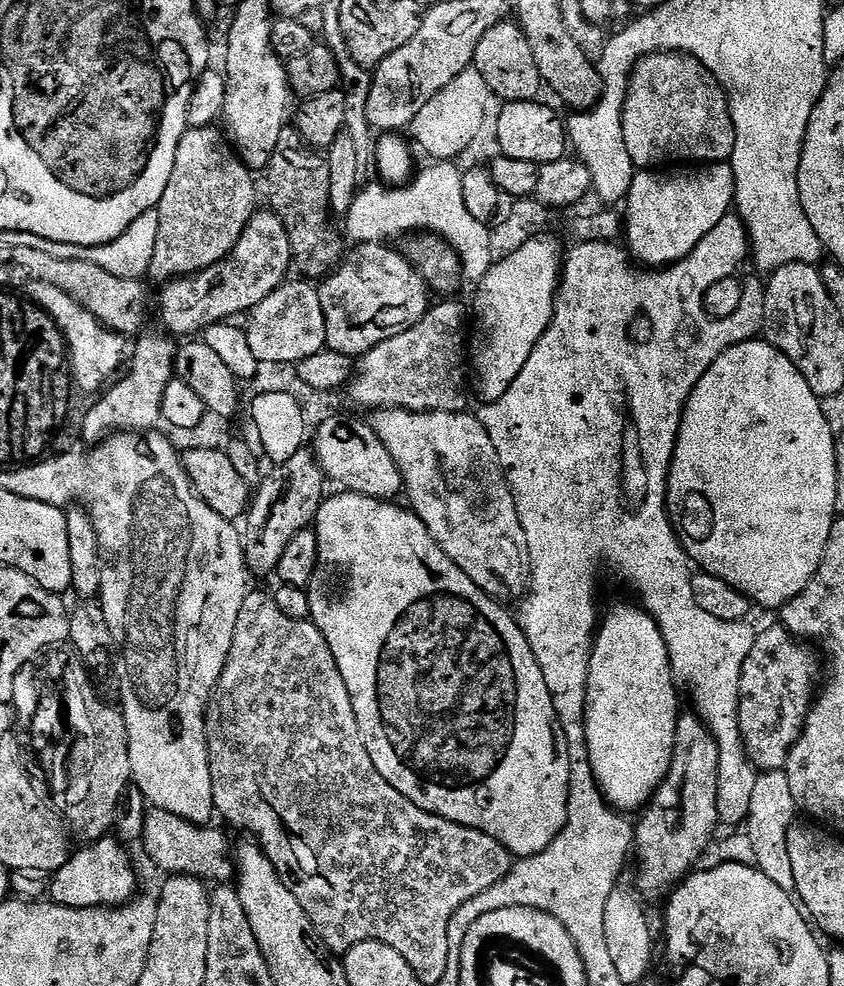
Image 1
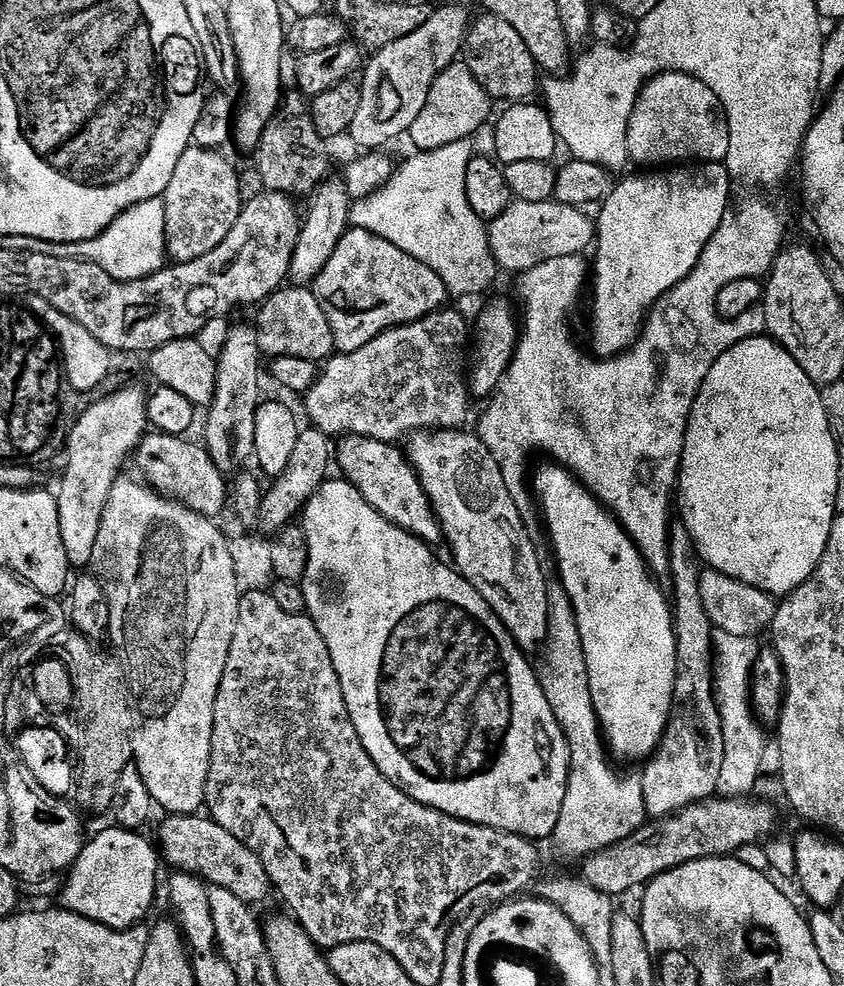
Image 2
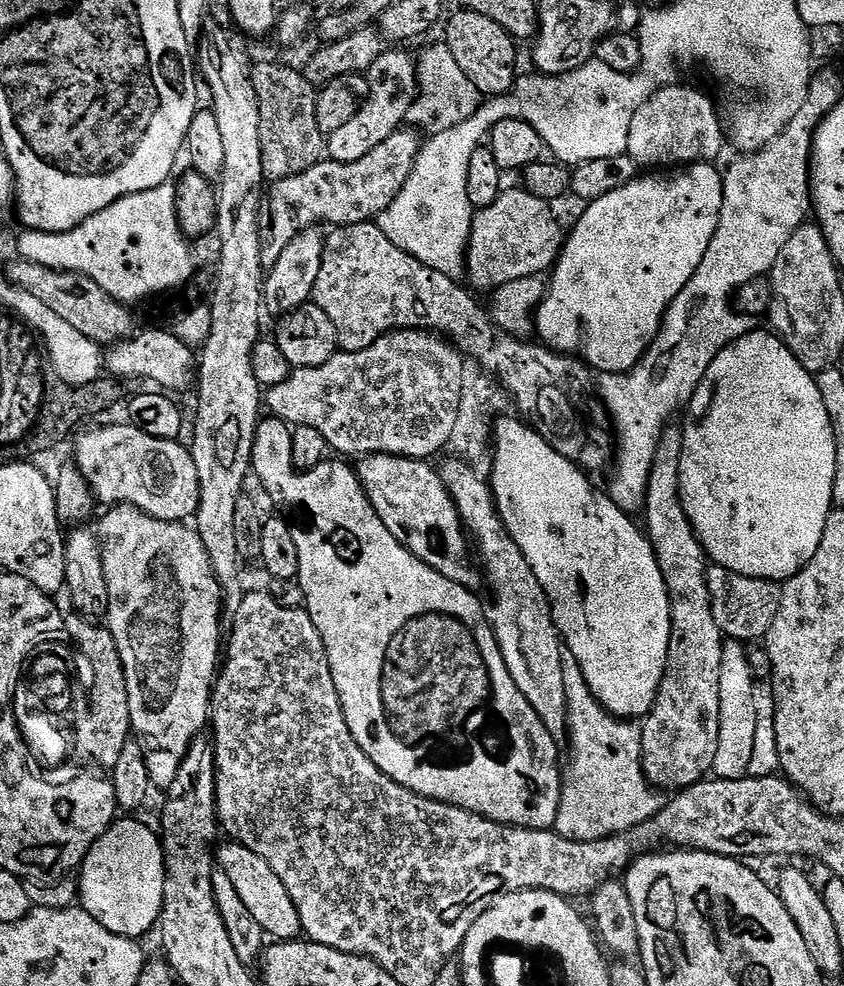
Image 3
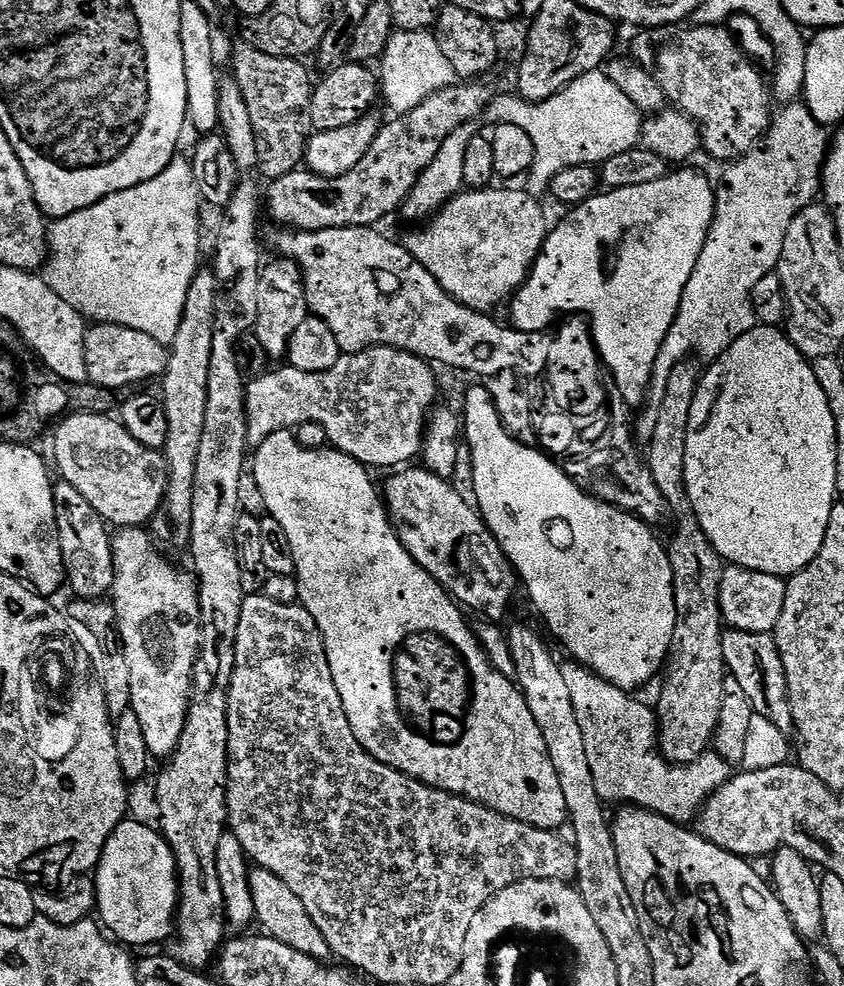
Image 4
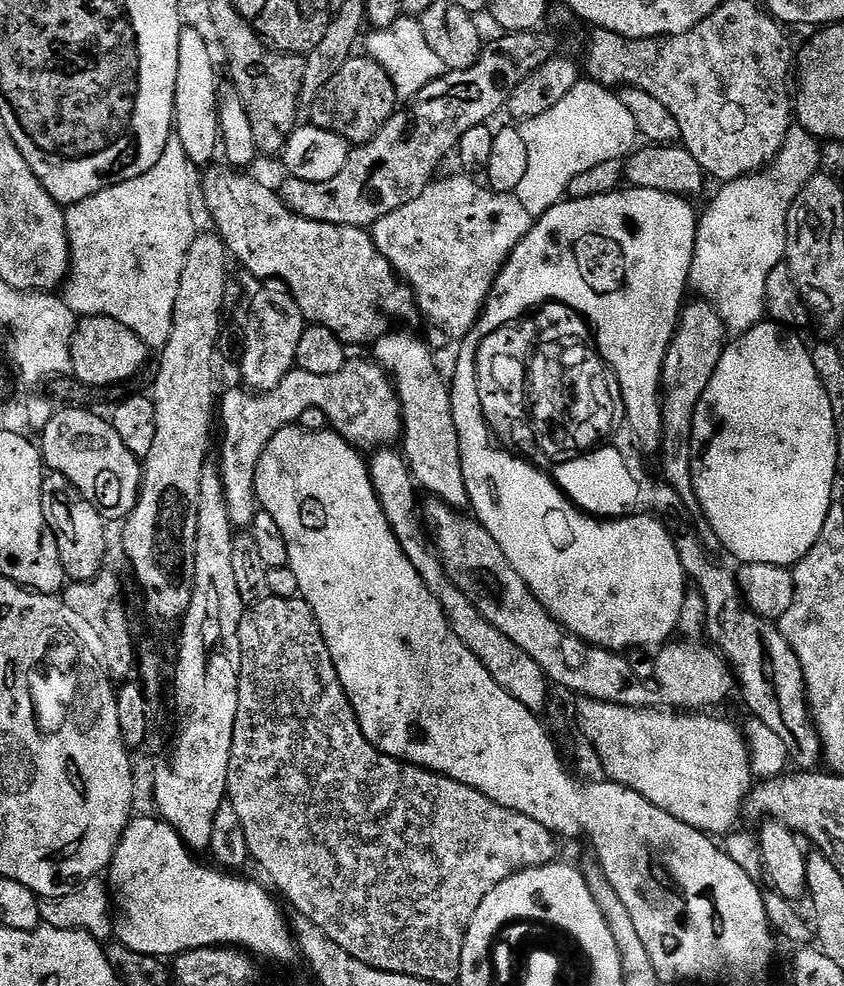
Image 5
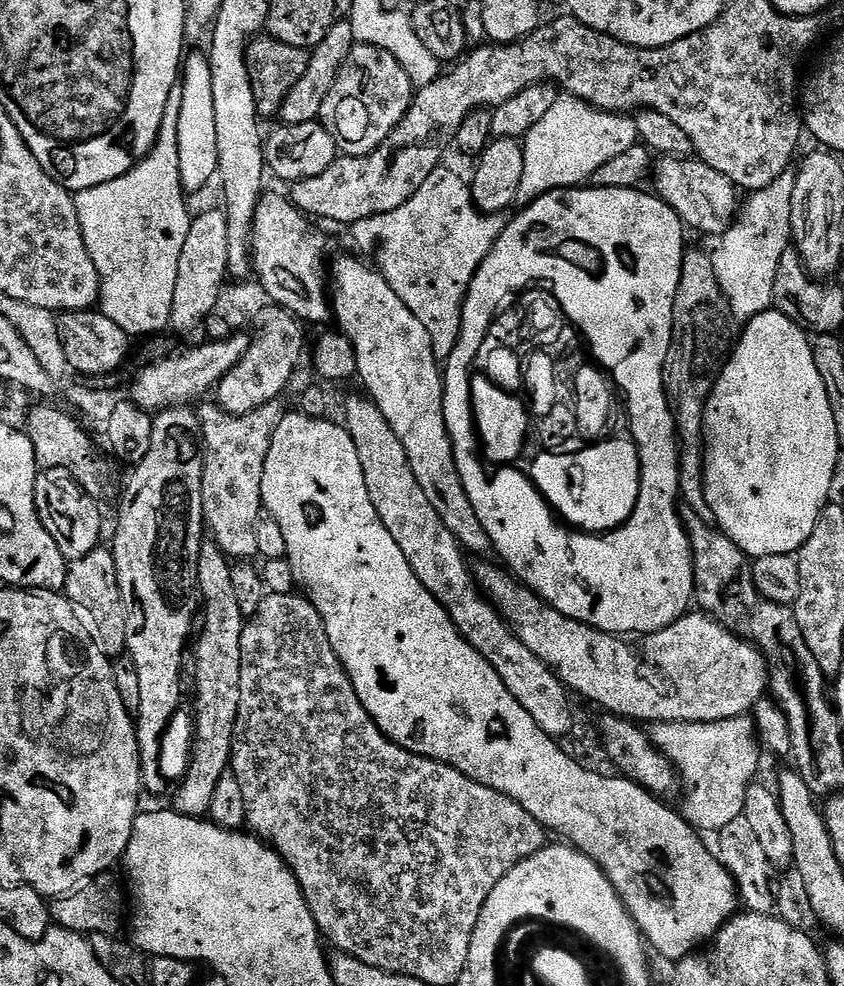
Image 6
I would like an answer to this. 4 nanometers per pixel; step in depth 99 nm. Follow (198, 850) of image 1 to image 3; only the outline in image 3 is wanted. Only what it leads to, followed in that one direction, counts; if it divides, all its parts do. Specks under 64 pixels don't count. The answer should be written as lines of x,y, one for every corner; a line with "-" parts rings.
235,842
227,843
224,845
221,843
218,848
219,871
224,872
230,878
234,890
238,890
238,898
242,898
243,904
250,909
251,916
258,921
258,926
262,926
265,937
276,942
301,939
302,929
298,910
290,898
290,890
286,890
282,878
274,874
270,862
266,862
266,858
254,854
254,850
246,846

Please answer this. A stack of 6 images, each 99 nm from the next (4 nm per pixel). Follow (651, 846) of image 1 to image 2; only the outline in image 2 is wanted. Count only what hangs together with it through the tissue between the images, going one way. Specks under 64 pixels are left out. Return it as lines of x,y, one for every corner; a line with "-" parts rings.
673,523
668,533
667,575
672,576
670,604
672,629
676,632
674,694
660,745
643,765
644,776
639,777
644,810
652,818
672,816
686,806
713,799
724,772
724,759
727,761
730,756
724,741
724,720
714,693
714,627
702,606
701,571
690,534
683,524

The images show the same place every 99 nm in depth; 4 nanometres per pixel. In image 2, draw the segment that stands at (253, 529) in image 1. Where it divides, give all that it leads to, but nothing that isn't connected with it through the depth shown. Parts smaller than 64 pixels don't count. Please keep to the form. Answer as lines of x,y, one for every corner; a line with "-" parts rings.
308,426
306,430
301,429
291,448
286,470
273,479
273,485
267,487
262,497
259,529
268,532
267,534
275,534
295,521
292,519
299,517
309,498
327,479
329,464
332,464
332,442
328,434
315,426

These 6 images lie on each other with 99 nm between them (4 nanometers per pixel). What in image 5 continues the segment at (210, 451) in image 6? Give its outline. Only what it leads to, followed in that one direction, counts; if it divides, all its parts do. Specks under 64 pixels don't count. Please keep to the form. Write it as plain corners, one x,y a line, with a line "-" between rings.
349,359
338,370
338,374
310,374
306,370
296,368
288,372
278,386
269,392
253,394
243,387
232,388
228,393
221,395
218,400
218,424
224,427
224,445
220,448
220,480
224,501
228,507
228,517
233,529
247,529
254,522
258,511
256,498
256,471
260,455
266,450
270,438
274,438
276,432
295,425
301,414
308,407
317,407
326,414
331,431
337,432
340,437
348,441
357,450
379,450
385,446
392,446
401,439
404,430
404,419
400,413
400,399
396,393
395,383
390,379
389,373
385,372
379,364
368,360

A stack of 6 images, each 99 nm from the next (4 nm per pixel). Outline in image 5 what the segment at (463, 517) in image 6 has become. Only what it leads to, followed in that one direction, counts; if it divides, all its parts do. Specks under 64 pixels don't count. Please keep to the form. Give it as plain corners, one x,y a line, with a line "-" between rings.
389,331
381,335
375,341
376,356
375,363
379,364
385,372
389,373
396,386
396,393
400,399
400,413
404,419
404,430
402,433
402,455
408,461
408,468
412,472
412,478
421,489
429,492
429,497
449,504
451,508
464,510
469,507
468,491
464,481
462,470
462,454
460,453
460,439
458,430
454,426
454,414
452,413
452,393
447,379
440,377
436,369
436,360
432,352
416,336
399,336
398,333

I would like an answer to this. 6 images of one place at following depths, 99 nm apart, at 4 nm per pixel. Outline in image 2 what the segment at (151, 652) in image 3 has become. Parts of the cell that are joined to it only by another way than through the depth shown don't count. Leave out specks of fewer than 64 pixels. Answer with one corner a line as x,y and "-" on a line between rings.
117,479
110,490
110,498
102,514
102,530
98,530
98,542
94,542
90,568
99,578
102,590
106,594
106,602
110,610
107,635
110,640
112,636
113,646
111,647
115,655
119,656
124,673
128,676
128,691
134,697
134,708
138,713
138,723
132,729
132,758
136,769
142,774
142,782
146,782
146,790
150,790
153,805
160,807
161,804
165,808
164,812
168,814
191,816
205,807
204,791
212,761
214,702
218,698
218,686
226,670
230,642
234,642
234,630
238,626
242,593
238,586
238,578
235,576
228,539
224,536
223,527
215,519
198,514
176,500
169,500
167,496
160,495
155,488
139,479
136,479
137,481
124,479

